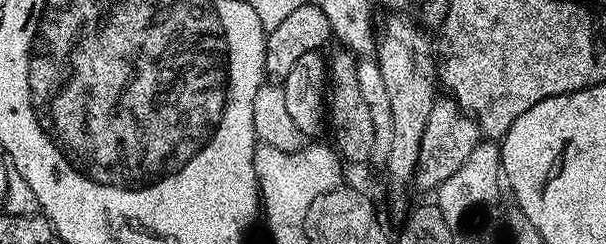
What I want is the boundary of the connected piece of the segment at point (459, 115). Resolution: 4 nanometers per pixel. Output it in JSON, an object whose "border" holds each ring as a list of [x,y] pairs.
{"border":[[[449,96],[435,97],[432,112],[428,112],[428,124],[424,124],[424,140],[420,140],[420,160],[414,169],[413,185],[422,190],[437,191],[465,164],[472,152],[480,145],[480,131],[477,121],[458,107]]]}

